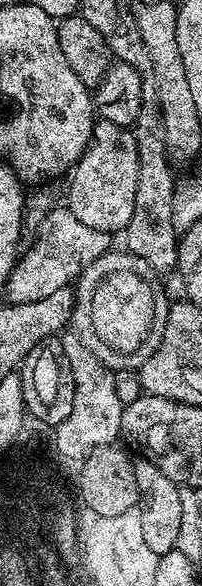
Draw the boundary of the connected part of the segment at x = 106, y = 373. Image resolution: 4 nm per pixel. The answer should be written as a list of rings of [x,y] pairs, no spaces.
[[[65,333],[60,336],[63,341],[63,353],[67,353],[67,361],[71,361],[71,373],[75,385],[75,401],[71,405],[71,413],[65,420],[56,424],[57,438],[55,445],[69,455],[85,457],[96,447],[108,447],[114,442],[116,435],[122,434],[121,412],[123,405],[115,394],[113,372],[83,345],[76,333]]]

